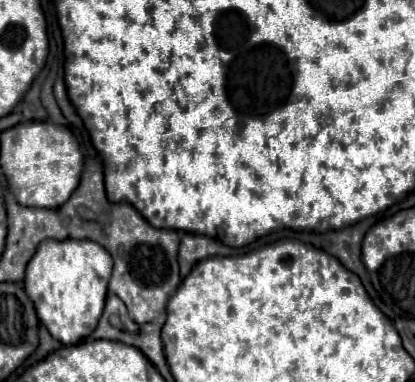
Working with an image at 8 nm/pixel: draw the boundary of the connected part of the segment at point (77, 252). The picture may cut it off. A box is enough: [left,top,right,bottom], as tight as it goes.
[24,239,112,345]

